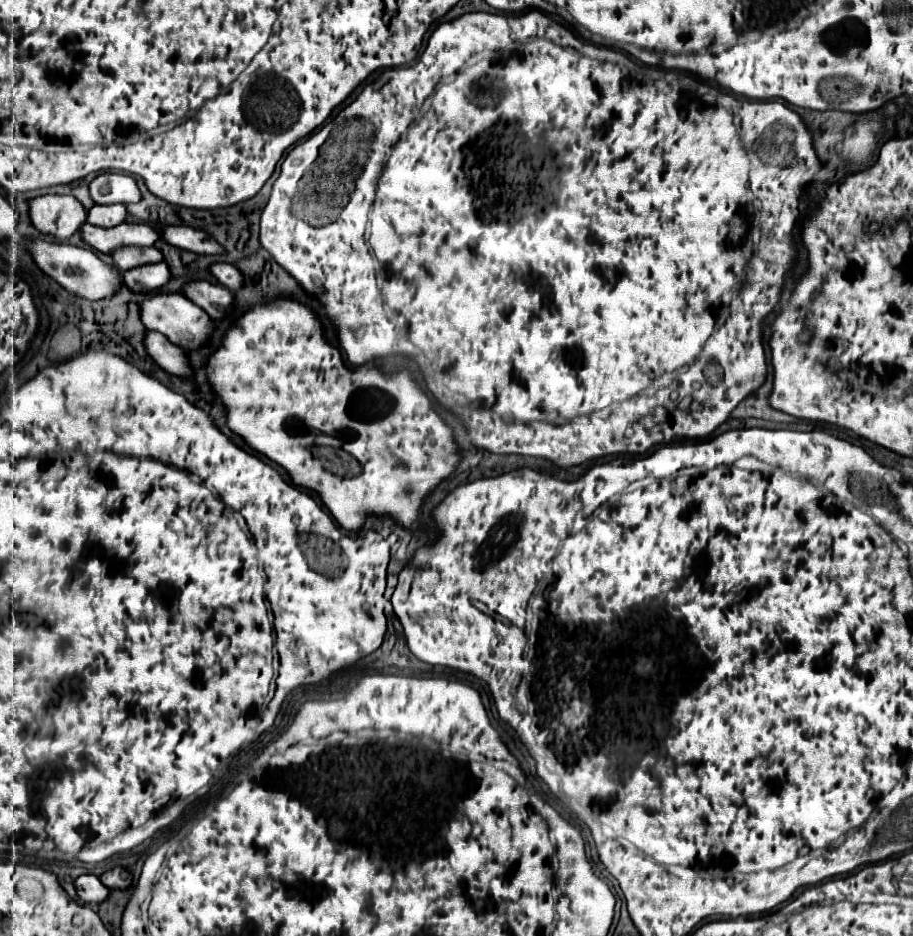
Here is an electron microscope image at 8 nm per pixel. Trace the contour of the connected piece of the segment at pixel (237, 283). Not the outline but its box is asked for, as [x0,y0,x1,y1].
[211,263,245,291]

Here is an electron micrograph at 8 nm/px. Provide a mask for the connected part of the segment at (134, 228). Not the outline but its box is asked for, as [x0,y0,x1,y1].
[81,223,159,255]

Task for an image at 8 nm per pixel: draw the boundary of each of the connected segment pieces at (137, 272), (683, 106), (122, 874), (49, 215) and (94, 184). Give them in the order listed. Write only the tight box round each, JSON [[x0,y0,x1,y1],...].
[[125,261,171,293],[259,9,823,469],[101,867,131,889],[29,195,87,241],[89,173,141,205]]

